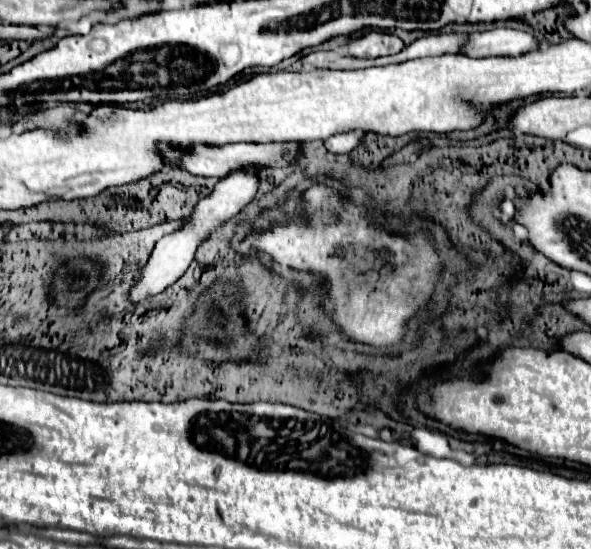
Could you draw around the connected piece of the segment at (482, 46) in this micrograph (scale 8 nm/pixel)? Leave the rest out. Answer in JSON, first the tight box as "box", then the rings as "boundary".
{"box":[465,28,539,58],"boundary":[[[493,28],[487,32],[469,34],[465,56],[485,58],[485,56],[521,56],[539,48],[539,40],[523,30]]]}

